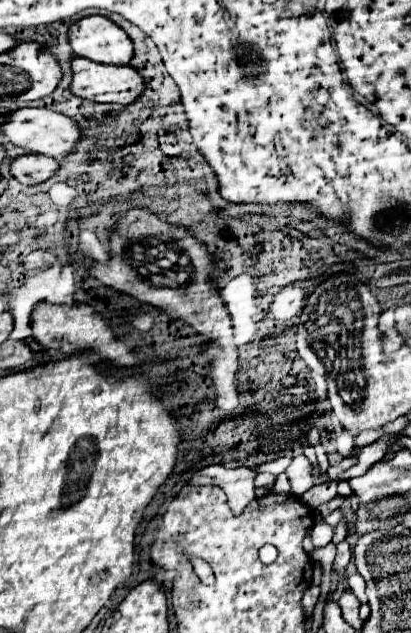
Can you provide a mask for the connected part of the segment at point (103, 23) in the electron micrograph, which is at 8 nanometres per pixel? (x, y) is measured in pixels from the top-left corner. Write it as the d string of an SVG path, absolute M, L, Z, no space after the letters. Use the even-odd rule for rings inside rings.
M85 17L71 25L69 43L75 55L103 65L129 65L135 55L129 35L109 17Z

